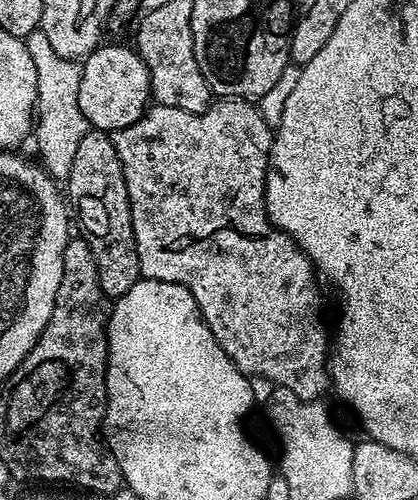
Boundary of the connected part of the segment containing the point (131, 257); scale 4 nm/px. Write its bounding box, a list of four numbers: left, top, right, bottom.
[64,130,142,298]

